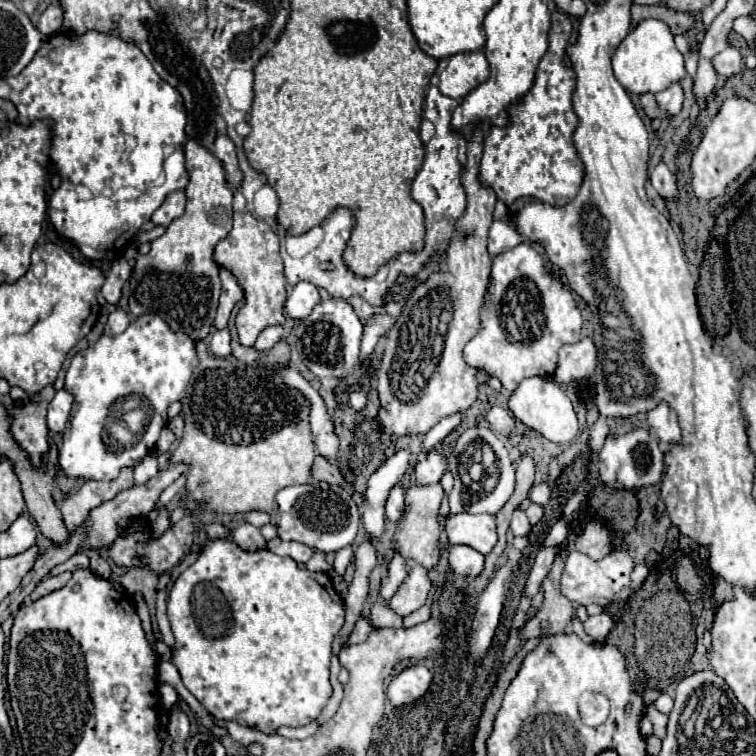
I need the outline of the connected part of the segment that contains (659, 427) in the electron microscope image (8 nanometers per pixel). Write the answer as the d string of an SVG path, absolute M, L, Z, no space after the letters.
M659 403L655 409L647 411L647 423L663 443L677 443L681 439L677 415L667 403Z

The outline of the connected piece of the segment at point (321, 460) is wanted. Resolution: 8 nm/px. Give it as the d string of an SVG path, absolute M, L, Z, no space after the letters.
M317 455L311 467L311 477L319 479L319 481L327 481L327 483L337 483L343 485L343 475L339 473L339 469L335 465L331 465L325 457Z

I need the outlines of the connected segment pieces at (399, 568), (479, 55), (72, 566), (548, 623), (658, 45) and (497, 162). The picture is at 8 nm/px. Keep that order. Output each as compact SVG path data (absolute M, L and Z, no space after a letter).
M395 553L395 557L391 559L389 563L389 569L387 569L387 577L383 579L383 585L381 585L381 595L389 601L397 587L401 585L401 581L405 579L407 575L407 561L403 557L399 557L399 553Z
M483 51L457 53L449 59L445 71L439 73L439 91L453 99L463 99L477 85L487 81L489 65L483 57Z
M77 551L73 557L69 557L65 563L55 565L49 575L59 575L63 571L75 571L75 569L87 569L89 567L89 557L83 551Z
M561 545L555 555L553 567L543 581L543 593L545 593L543 607L523 627L523 643L531 637L543 637L549 633L563 633L567 623L573 619L573 603L567 601L567 597L563 597L559 593L559 577L563 573L563 561L565 561L567 553L569 553L569 549L565 545Z
M647 19L641 21L617 47L613 55L613 71L619 83L635 95L643 93L659 93L671 87L673 83L683 81L687 75L683 55L677 51L673 43L673 33L667 29L667 25L659 19Z
M555 9L551 13L549 49L537 67L531 91L519 105L511 107L511 123L507 127L491 127L483 139L481 181L491 185L507 205L511 205L513 199L535 197L543 203L563 207L575 199L583 183L583 161L573 145L573 133L579 123L571 99L575 91L575 71L565 65L571 31L573 23L569 15Z

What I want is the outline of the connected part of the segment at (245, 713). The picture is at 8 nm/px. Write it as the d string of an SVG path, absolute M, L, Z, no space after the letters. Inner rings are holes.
M217 539L173 583L167 617L175 635L171 663L179 669L183 685L217 719L257 727L261 733L273 735L281 725L301 727L315 721L333 693L329 683L331 643L343 627L345 609L327 573L309 573L291 557L279 557L269 549L249 553L241 551L231 539ZM197 593L199 609L207 609L199 611L199 619L211 619L211 627L231 627L227 637L219 637L219 641L207 641L203 637L193 609Z

